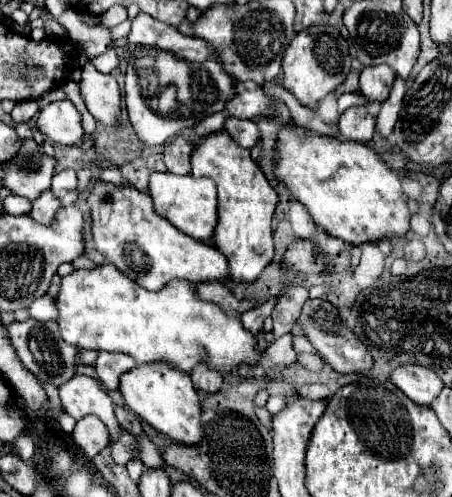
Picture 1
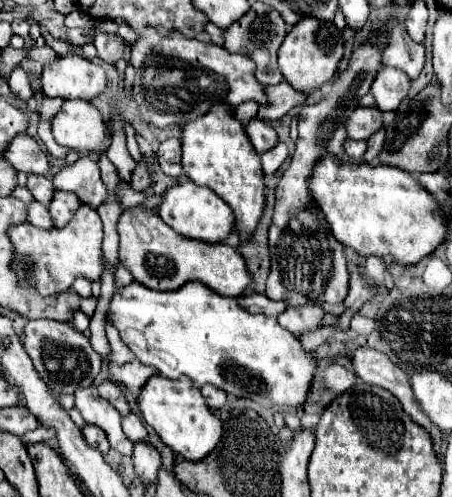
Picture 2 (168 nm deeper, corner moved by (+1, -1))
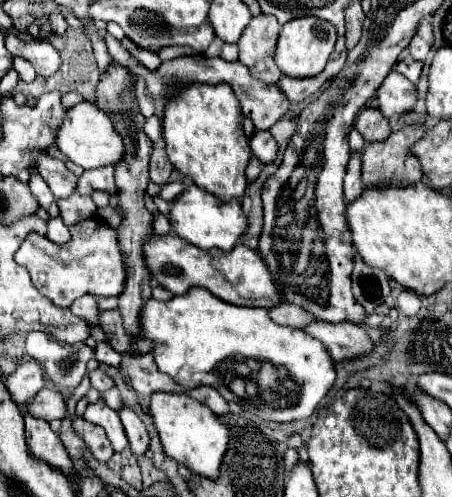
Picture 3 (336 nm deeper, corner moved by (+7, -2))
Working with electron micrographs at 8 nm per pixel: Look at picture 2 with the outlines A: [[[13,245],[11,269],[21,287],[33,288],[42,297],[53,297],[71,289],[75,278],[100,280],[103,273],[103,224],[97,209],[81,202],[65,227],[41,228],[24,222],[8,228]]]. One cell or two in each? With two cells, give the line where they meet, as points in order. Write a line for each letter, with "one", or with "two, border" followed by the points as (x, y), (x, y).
A: one

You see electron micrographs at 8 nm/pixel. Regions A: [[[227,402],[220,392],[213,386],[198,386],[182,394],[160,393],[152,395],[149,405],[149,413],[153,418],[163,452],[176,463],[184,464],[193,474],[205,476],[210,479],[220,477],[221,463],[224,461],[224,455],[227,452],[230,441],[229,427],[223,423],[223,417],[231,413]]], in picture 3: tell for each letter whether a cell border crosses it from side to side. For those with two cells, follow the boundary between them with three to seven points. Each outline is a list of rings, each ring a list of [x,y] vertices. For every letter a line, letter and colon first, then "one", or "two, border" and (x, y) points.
A: two, border (186, 393), (203, 403), (221, 418)

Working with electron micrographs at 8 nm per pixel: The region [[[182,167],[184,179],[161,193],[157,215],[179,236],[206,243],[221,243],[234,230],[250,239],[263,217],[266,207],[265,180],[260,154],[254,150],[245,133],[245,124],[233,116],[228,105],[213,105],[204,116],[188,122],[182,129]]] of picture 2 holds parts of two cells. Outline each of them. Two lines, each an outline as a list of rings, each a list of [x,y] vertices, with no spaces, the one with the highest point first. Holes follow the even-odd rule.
[[[213,105],[204,116],[195,121],[188,122],[182,129],[182,167],[184,179],[192,180],[195,184],[201,184],[212,189],[226,205],[232,209],[235,217],[233,230],[238,235],[244,235],[250,239],[263,217],[266,207],[265,180],[261,164],[260,154],[254,150],[252,142],[245,133],[245,124],[237,121],[233,116],[233,108],[228,105]]]
[[[182,179],[177,185],[167,187],[161,193],[160,206],[157,215],[162,221],[174,229],[179,236],[206,243],[221,243],[233,231],[235,217],[232,209],[218,197],[212,189],[192,180]]]

